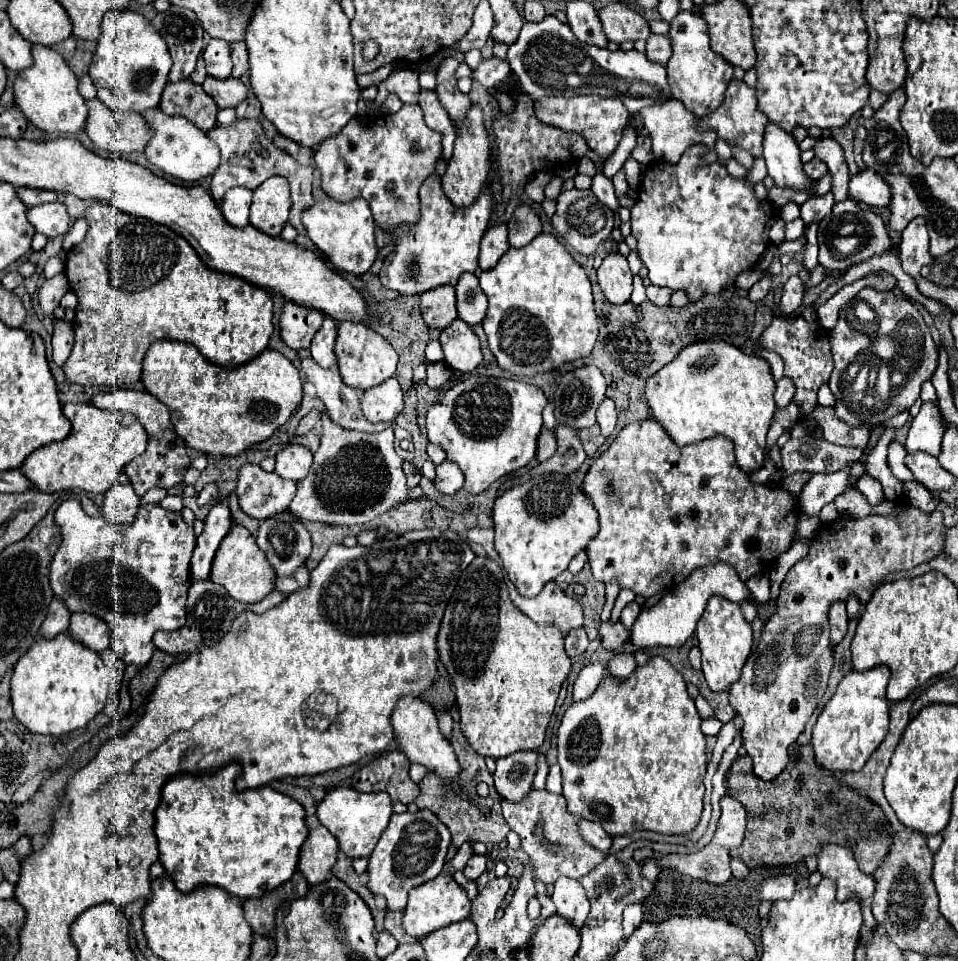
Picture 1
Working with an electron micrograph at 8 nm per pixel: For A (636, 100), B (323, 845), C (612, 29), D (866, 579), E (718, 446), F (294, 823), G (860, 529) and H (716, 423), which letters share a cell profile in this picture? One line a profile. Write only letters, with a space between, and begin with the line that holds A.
A
B
C
D G
E
F
H

